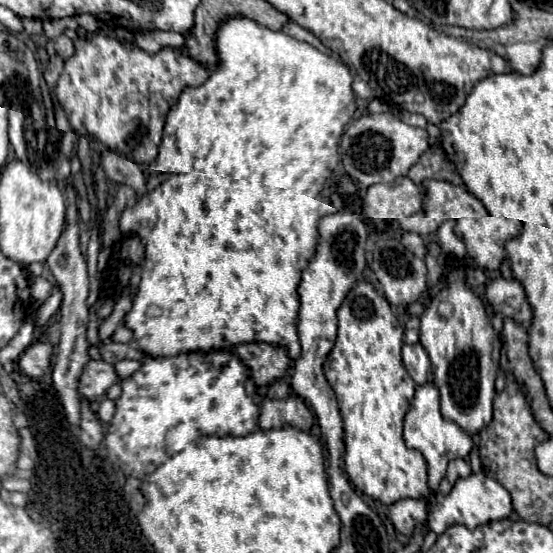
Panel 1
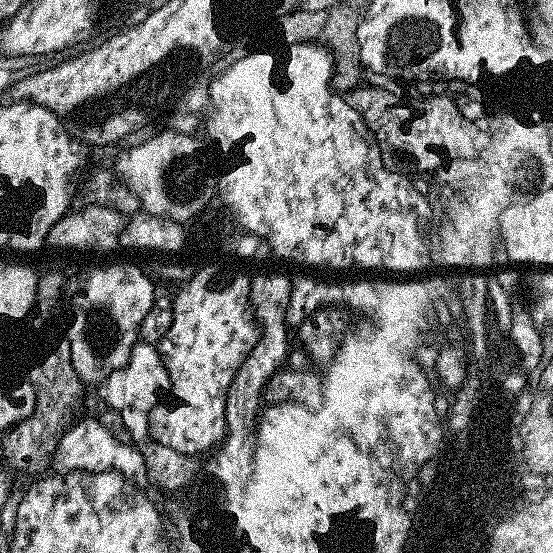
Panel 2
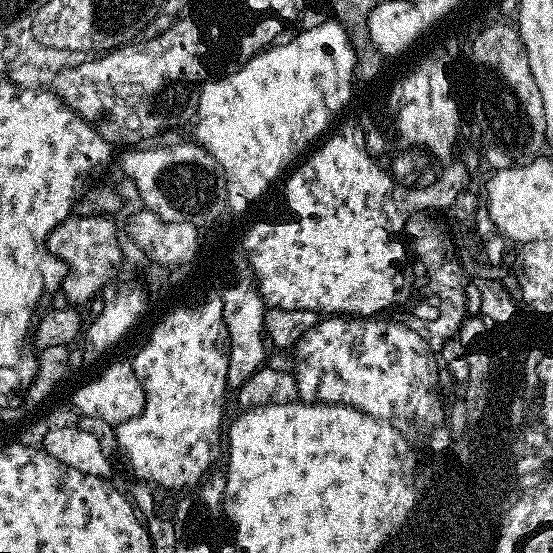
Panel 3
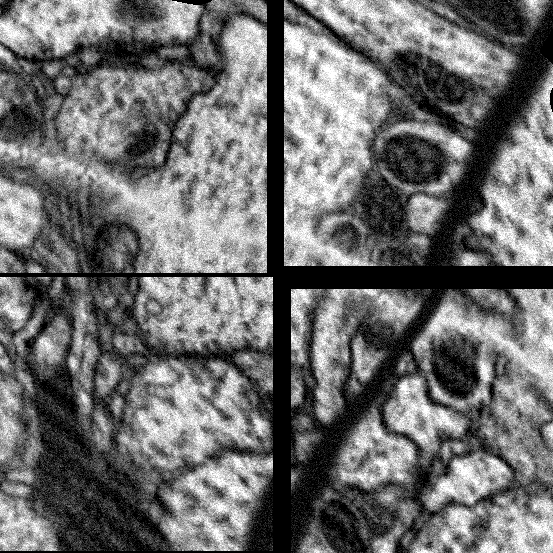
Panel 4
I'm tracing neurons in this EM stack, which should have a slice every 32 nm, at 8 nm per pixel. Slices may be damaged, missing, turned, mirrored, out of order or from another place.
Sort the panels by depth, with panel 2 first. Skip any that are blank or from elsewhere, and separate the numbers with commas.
2, 1, 4, 3

